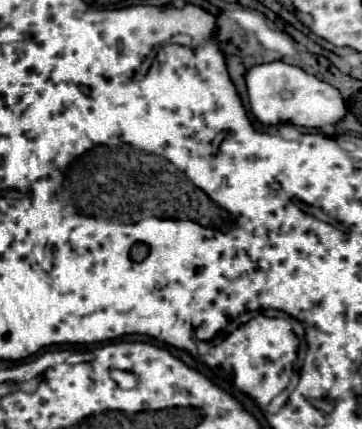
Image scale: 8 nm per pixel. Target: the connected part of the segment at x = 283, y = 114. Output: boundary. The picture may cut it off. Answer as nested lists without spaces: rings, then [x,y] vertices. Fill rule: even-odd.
[[[284,61],[254,65],[246,73],[246,89],[250,109],[262,125],[278,125],[282,121],[308,129],[318,129],[324,125],[334,125],[346,113],[344,99],[336,87]]]

